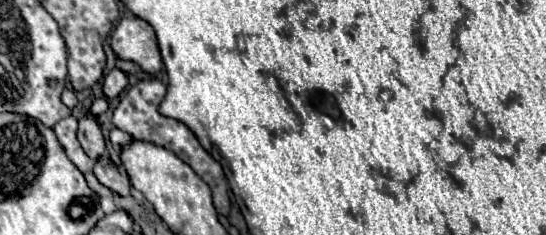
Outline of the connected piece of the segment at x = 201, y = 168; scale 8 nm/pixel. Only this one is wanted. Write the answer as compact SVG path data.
M144 78L142 82L134 84L126 94L122 94L118 108L114 110L114 118L112 118L114 126L124 130L126 134L130 134L132 138L150 140L150 142L164 146L166 150L174 152L180 160L184 160L210 186L218 214L228 216L230 214L230 196L228 196L228 180L222 172L222 166L200 146L200 142L196 140L196 136L190 132L188 126L184 126L182 122L178 122L174 118L166 118L158 112L158 106L160 106L164 94L166 94L166 88L156 78Z

